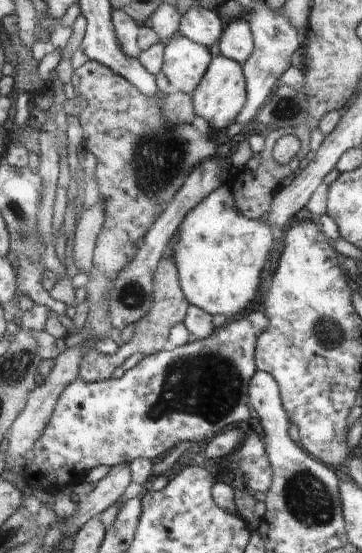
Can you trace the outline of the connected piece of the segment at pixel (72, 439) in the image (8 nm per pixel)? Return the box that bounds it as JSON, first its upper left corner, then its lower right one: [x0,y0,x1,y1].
[25,308,268,491]

